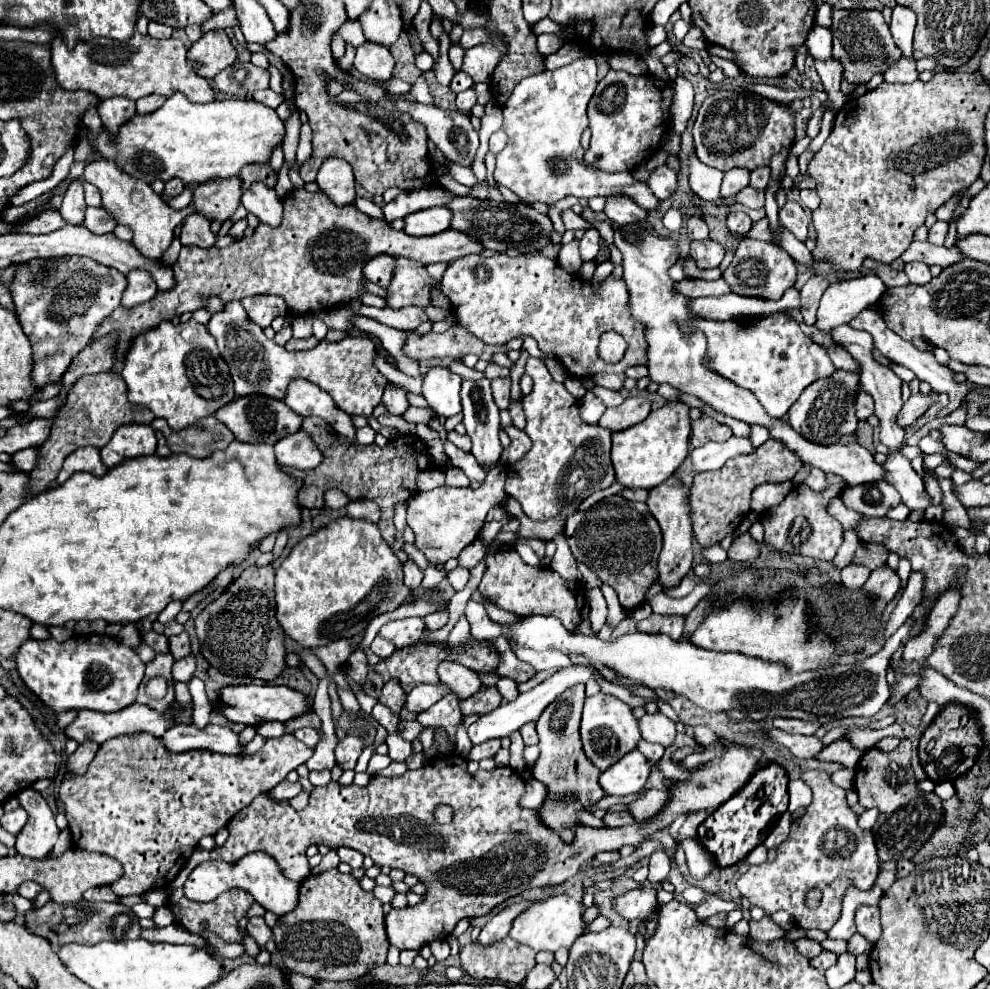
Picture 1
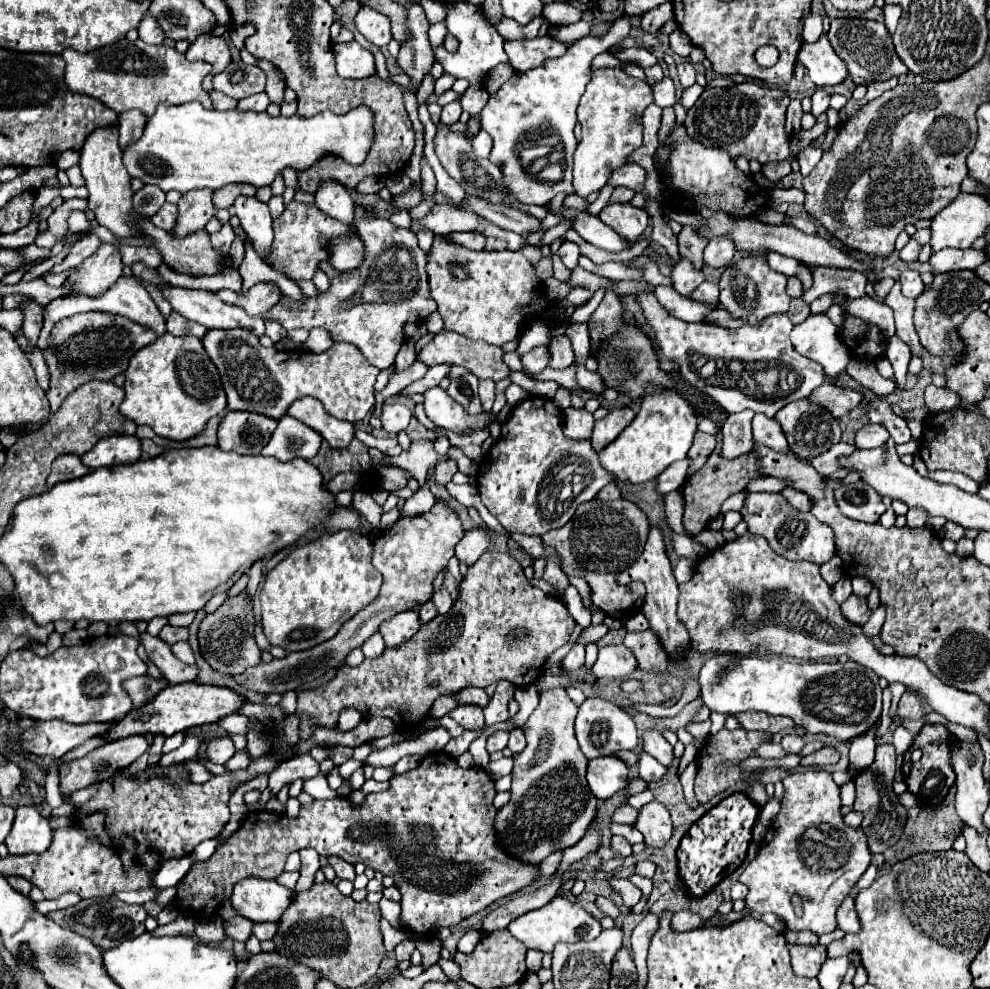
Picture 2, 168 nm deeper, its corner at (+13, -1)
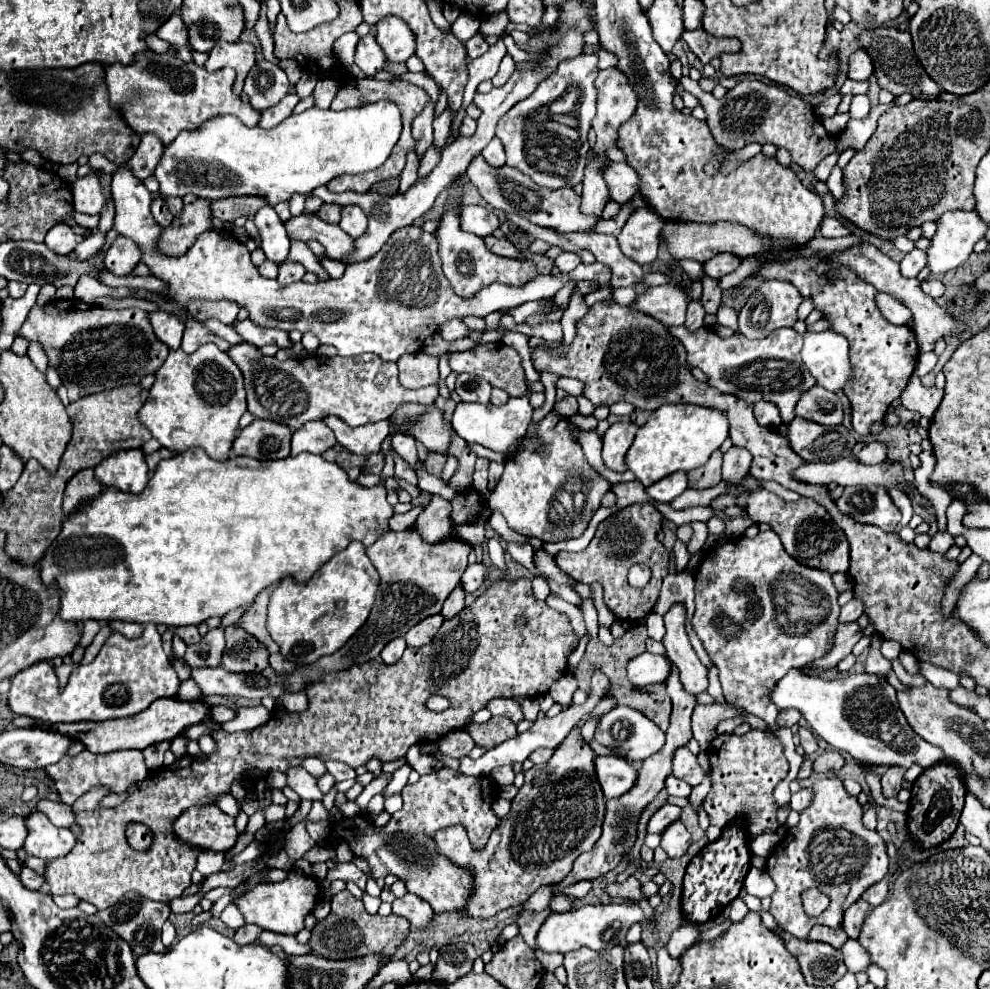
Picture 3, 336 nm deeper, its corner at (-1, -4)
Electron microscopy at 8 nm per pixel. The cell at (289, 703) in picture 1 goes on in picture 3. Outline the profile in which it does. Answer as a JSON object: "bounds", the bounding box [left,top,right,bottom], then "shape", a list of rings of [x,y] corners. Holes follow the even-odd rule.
{"bounds":[49,699,211,753],"shape":[[[163,699],[155,701],[147,713],[137,713],[135,717],[125,717],[125,719],[109,719],[101,723],[91,723],[91,721],[77,721],[77,723],[59,723],[59,725],[49,725],[51,731],[57,731],[61,735],[67,735],[73,741],[79,741],[85,745],[87,751],[91,753],[111,753],[111,751],[121,751],[121,749],[145,749],[153,743],[161,741],[171,741],[175,739],[185,727],[201,723],[203,717],[211,715],[209,707],[203,701],[193,701],[193,703],[183,703],[179,699]]]}

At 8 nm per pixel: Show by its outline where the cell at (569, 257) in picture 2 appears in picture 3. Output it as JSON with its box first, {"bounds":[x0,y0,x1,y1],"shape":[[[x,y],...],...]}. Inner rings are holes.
{"bounds":[553,253,581,271],"shape":[[[561,253],[561,255],[553,261],[553,265],[555,265],[559,271],[571,271],[571,269],[575,269],[575,265],[579,265],[579,263],[581,263],[581,259],[579,259],[577,253]]]}

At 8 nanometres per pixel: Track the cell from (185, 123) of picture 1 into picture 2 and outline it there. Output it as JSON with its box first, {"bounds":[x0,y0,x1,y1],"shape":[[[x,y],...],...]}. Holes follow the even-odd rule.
{"bounds":[123,102,373,194],"shape":[[[185,102],[179,106],[159,104],[155,114],[147,120],[141,138],[131,142],[123,150],[123,164],[133,178],[143,180],[145,184],[157,184],[163,192],[177,190],[181,194],[197,188],[219,190],[231,182],[247,182],[257,188],[273,182],[275,174],[279,174],[285,166],[293,166],[295,170],[303,170],[325,154],[337,154],[349,164],[361,164],[373,144],[373,114],[369,108],[353,108],[345,116],[337,116],[333,112],[321,112],[311,118],[271,118],[267,112],[253,110],[207,110],[199,102]]]}

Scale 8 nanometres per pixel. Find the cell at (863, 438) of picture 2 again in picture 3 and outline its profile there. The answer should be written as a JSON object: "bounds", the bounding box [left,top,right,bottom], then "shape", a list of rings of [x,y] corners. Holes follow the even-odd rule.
{"bounds":[855,441,887,465],"shape":[[[871,441],[867,443],[857,455],[855,459],[859,463],[865,463],[865,465],[877,465],[877,463],[883,463],[887,459],[887,445],[885,443],[879,443],[879,441]]]}

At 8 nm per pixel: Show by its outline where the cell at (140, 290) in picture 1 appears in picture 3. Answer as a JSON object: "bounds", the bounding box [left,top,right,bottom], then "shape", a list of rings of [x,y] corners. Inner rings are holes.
{"bounds":[149,311,185,349],"shape":[[[155,311],[149,313],[151,317],[151,325],[155,329],[155,335],[159,341],[163,341],[169,349],[179,349],[181,347],[181,337],[185,331],[185,325],[181,319],[177,319],[175,315],[169,315],[165,311]]]}

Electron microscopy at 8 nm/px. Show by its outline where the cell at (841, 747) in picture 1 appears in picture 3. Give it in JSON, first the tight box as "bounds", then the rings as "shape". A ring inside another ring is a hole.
{"bounds":[813,751,843,773],"shape":[[[825,751],[821,755],[815,757],[813,761],[813,773],[829,773],[829,771],[835,771],[843,765],[843,757],[837,753],[837,751]]]}

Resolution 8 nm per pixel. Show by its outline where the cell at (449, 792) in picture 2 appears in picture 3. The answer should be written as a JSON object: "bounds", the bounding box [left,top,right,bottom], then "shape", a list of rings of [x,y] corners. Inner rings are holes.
{"bounds":[335,767,499,913],"shape":[[[445,767],[441,771],[423,775],[413,785],[405,785],[403,809],[391,815],[387,827],[377,829],[365,817],[357,815],[353,819],[343,819],[339,825],[335,825],[335,835],[349,843],[355,857],[363,857],[369,861],[375,879],[391,873],[405,883],[409,893],[425,899],[435,913],[461,911],[467,903],[467,897],[471,895],[471,875],[435,853],[435,845],[431,845],[431,833],[449,825],[463,825],[473,847],[481,849],[499,823],[497,815],[491,809],[495,793],[497,789],[493,789],[489,777],[467,777],[459,771]]]}

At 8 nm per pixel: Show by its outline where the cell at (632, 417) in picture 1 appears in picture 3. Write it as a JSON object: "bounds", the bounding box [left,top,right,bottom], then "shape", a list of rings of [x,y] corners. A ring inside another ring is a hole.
{"bounds":[603,423,637,473],"shape":[[[615,423],[609,427],[609,431],[603,437],[603,463],[611,471],[623,473],[627,471],[625,455],[633,443],[633,437],[637,433],[635,423]]]}

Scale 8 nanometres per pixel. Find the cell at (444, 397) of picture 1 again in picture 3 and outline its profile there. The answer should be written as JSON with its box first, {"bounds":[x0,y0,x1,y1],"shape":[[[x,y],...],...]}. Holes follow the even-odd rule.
{"bounds":[451,397,533,453],"shape":[[[513,397],[503,407],[481,405],[481,403],[459,403],[451,423],[457,435],[463,437],[467,443],[477,443],[499,453],[511,453],[515,445],[525,437],[527,427],[531,423],[531,413],[533,407],[529,405],[529,397]]]}

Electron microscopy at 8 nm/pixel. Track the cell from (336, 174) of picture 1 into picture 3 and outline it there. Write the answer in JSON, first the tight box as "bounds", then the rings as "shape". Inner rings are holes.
{"bounds":[339,205,367,239],"shape":[[[347,205],[347,207],[343,207],[339,225],[349,237],[357,239],[367,231],[367,215],[357,205]]]}

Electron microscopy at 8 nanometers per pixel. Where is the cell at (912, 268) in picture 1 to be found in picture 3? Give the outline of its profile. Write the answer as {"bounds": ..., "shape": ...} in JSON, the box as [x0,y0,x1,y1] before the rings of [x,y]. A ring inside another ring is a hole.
{"bounds":[921,279,945,299],"shape":[[[927,279],[927,281],[921,283],[921,289],[923,289],[923,293],[931,295],[933,299],[939,299],[943,295],[943,291],[945,291],[945,285],[941,281],[937,281],[937,279]]]}

